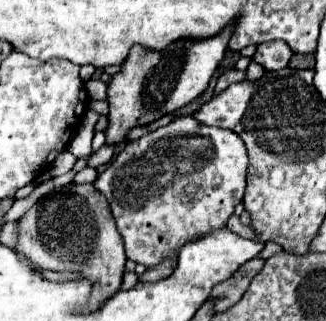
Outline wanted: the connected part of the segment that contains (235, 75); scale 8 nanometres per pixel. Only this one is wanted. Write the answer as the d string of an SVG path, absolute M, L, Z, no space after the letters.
M231 68L231 70L225 70L219 80L217 80L217 86L215 86L215 94L223 92L229 84L233 82L243 82L245 80L245 70L237 70L237 68Z

